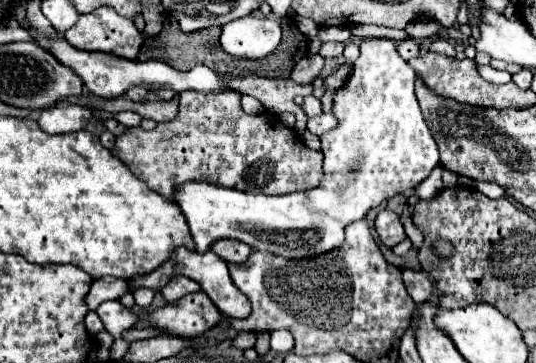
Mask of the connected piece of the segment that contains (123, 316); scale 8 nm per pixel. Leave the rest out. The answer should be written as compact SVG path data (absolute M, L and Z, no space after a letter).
M104 301L98 305L96 313L102 319L104 329L108 329L114 337L120 337L122 331L134 327L134 323L138 321L138 315L126 309L120 301Z

